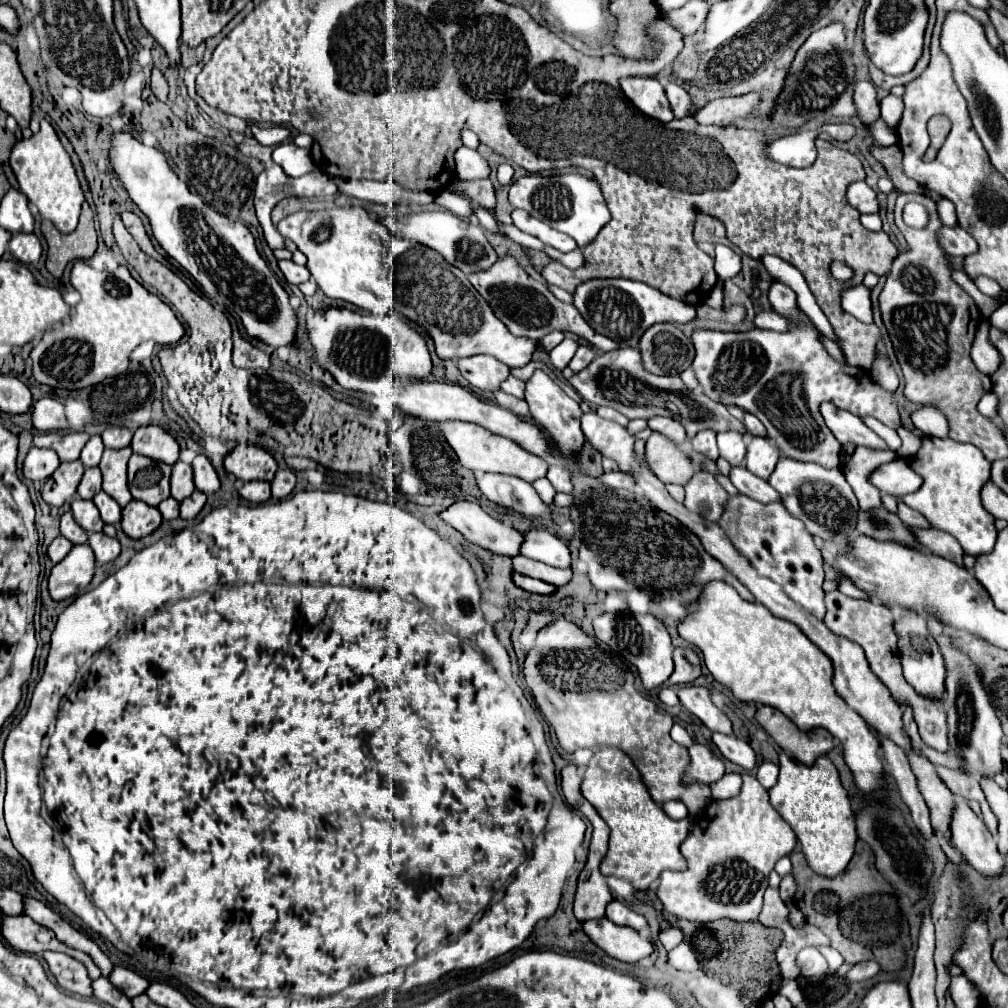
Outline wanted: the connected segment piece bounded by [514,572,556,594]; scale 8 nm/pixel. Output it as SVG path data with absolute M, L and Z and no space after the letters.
M514 572L514 584L526 592L532 592L532 594L554 594L556 592L556 588L552 584L546 584L546 582L540 582L536 578L516 574L516 572Z

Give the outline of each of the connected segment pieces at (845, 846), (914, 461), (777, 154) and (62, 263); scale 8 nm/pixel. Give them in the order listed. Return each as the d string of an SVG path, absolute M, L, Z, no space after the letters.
M782 752L780 778L768 794L772 808L790 824L798 842L802 844L808 866L820 876L838 876L848 866L858 836L850 800L840 784L834 764L826 756L822 756L812 766L804 766Z
M924 436L920 450L910 458L910 466L920 474L922 486L914 494L904 496L904 504L924 514L932 528L952 534L966 554L988 554L996 544L996 528L994 516L988 514L980 502L982 482L990 478L990 462L984 454L972 444L954 442L952 438L940 440Z
M798 130L796 134L782 136L766 146L766 156L778 164L792 168L806 168L816 160L816 130Z
M88 202L82 204L78 228L72 234L62 234L50 220L42 222L42 236L46 238L46 268L54 278L64 274L64 268L72 260L88 260L96 252L98 236L94 228L94 212Z

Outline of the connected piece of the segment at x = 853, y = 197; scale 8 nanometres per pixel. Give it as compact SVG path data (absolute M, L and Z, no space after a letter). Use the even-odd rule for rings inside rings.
M852 182L846 190L846 198L848 198L850 206L854 206L862 214L878 212L876 192L872 188L868 188L866 182Z

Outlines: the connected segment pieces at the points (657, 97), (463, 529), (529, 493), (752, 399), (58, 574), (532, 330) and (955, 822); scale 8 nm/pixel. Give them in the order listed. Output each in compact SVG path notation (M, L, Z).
M628 76L620 80L620 86L624 94L632 100L632 104L650 118L656 118L660 122L670 122L674 118L664 88L656 78Z
M454 502L442 512L442 518L476 546L510 558L520 554L522 534L482 512L476 502Z
M476 472L476 484L480 492L494 504L510 508L526 518L544 518L552 514L552 508L542 502L532 484L508 474Z
M774 280L768 290L768 302L776 314L788 320L788 332L780 334L756 328L748 332L692 332L696 348L692 368L706 396L724 406L738 406L754 414L766 426L768 438L772 438L788 458L816 462L826 468L840 466L840 444L820 418L818 406L822 402L832 402L842 406L842 410L856 412L858 416L874 416L890 428L900 428L894 394L874 384L866 370L842 364L826 352L820 332L812 320L800 312L792 288Z
M88 544L74 546L68 556L58 562L48 578L48 590L54 600L64 600L82 592L94 576L94 554Z
M512 256L500 258L492 268L488 268L484 272L470 274L468 280L480 292L480 296L490 304L490 308L496 314L496 318L500 318L500 322L504 322L504 326L516 336L540 340L546 334L550 334L554 330L560 330L560 332L570 332L570 334L576 334L576 336L588 340L600 352L610 352L610 350L618 348L618 344L614 340L594 332L572 304L560 302L548 290L548 286L544 282L530 280Z
M958 798L958 802L956 802L956 810L952 814L950 830L952 830L952 842L954 842L954 846L962 852L962 856L968 860L968 864L972 868L976 868L984 878L1000 878L1000 874L1004 874L1004 870L1006 870L1004 854L1000 854L1000 850L996 846L996 840L990 834L990 830L984 826L982 818L976 816L968 808L968 802L962 800L962 798Z

